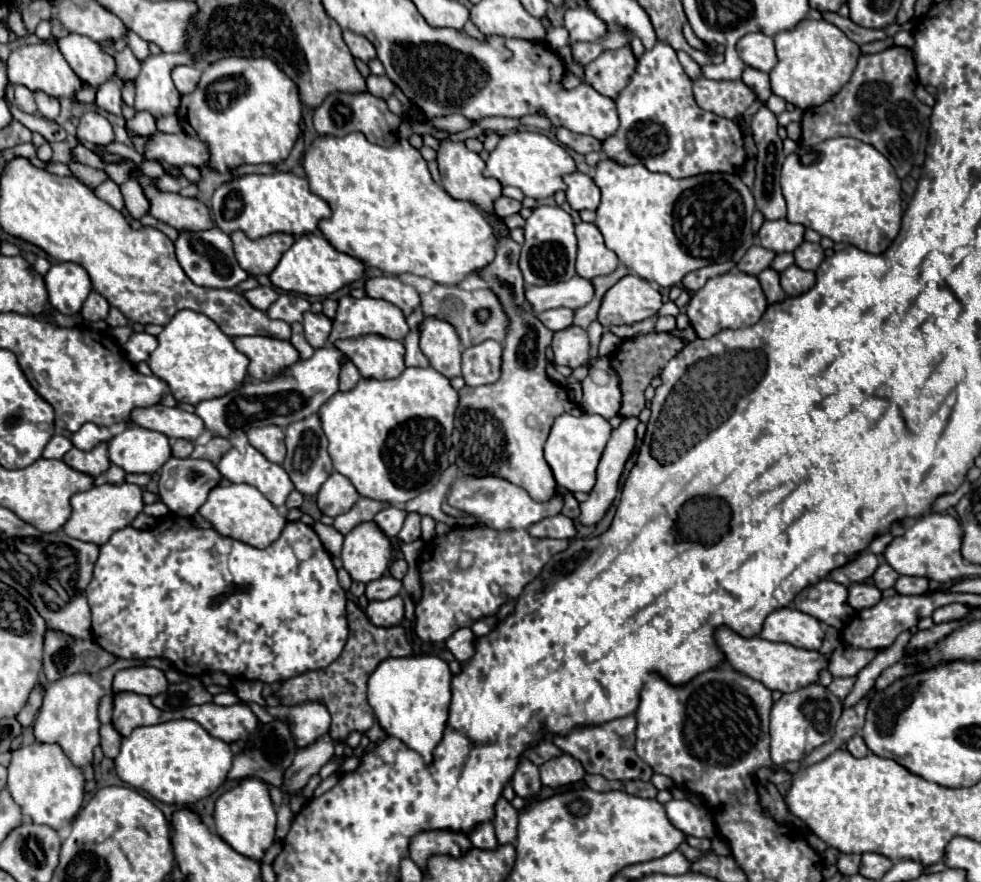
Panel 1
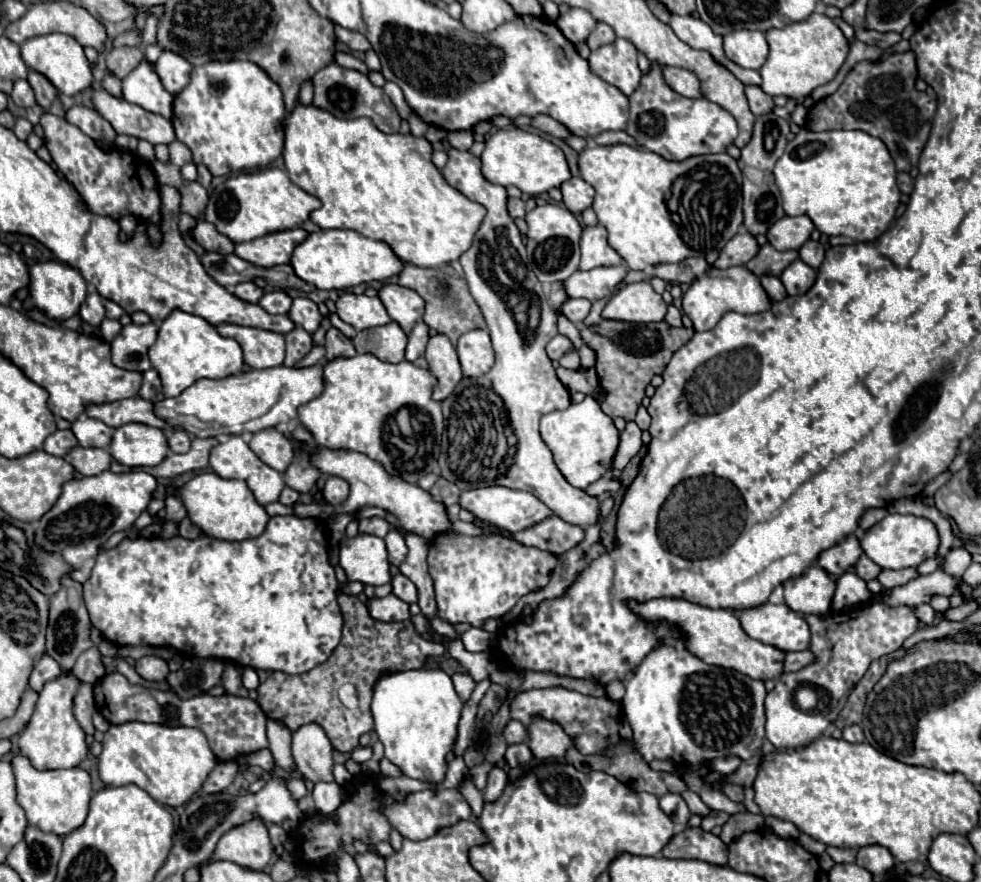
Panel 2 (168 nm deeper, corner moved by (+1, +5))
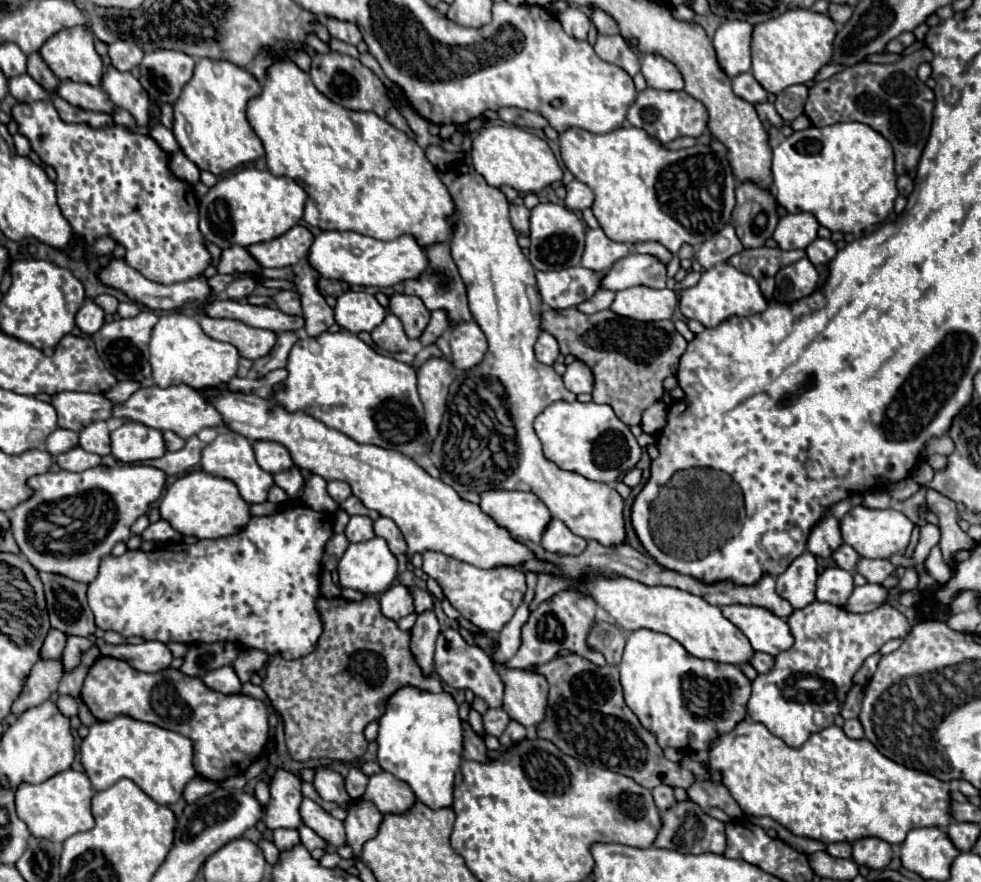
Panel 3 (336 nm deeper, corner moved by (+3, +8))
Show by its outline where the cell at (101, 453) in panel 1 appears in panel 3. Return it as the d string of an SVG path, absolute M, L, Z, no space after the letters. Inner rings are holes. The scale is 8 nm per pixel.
M73 447L67 453L61 453L55 457L55 461L61 465L65 471L85 471L101 465L101 457L93 455L89 451L83 451L81 447Z

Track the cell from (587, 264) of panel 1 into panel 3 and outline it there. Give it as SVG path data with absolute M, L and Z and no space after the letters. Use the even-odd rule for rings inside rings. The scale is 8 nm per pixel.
M601 227L599 229L589 229L581 265L589 267L591 271L607 271L617 259L621 259L625 255L629 255L629 247L625 243L611 241L603 233Z

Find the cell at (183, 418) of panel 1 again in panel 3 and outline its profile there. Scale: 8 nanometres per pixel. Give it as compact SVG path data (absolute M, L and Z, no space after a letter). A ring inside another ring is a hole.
M63 391L53 395L53 407L59 417L59 427L81 431L91 421L109 421L115 403L105 399L105 395Z

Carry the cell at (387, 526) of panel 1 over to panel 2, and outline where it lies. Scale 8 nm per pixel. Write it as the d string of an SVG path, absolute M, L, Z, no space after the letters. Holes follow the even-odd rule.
M365 518L365 520L359 520L359 532L361 534L373 534L373 536L385 538L387 530L389 530L389 524L383 518Z

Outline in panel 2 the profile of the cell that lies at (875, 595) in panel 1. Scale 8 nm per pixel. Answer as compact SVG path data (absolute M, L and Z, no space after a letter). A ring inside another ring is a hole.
M845 572L835 582L835 594L833 594L833 610L845 610L857 604L865 604L871 598L871 592L867 590L867 584L855 574Z

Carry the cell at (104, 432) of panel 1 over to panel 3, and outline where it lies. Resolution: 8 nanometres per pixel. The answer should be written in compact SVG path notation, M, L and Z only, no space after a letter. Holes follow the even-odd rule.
M95 421L89 423L81 433L79 433L79 445L97 455L109 455L111 453L111 441L109 441L109 427L105 421Z

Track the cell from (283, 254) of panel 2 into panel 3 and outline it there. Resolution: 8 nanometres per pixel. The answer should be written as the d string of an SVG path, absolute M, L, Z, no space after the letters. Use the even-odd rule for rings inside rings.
M295 225L271 241L249 245L247 251L253 255L253 259L257 259L261 267L289 267L307 257L311 243L311 231L303 225Z

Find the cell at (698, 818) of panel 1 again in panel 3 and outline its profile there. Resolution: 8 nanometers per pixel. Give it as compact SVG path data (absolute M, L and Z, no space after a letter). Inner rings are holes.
M669 785L655 787L653 797L655 797L655 805L659 807L659 811L667 811L669 807L673 807L673 803L677 803L675 795L673 795L673 789Z

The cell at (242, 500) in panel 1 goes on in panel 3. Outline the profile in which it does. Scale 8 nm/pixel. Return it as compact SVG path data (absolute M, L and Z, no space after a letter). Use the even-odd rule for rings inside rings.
M205 471L187 473L175 483L171 483L161 499L159 511L161 517L167 519L173 529L183 535L193 535L197 539L217 539L235 535L237 531L245 529L245 523L249 523L251 519L249 503L241 499L237 485L229 479L221 479Z

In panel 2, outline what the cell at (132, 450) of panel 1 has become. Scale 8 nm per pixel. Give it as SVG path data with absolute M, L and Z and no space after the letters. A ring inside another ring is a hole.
M123 424L115 430L109 454L123 466L157 466L167 456L169 446L159 428L147 424Z

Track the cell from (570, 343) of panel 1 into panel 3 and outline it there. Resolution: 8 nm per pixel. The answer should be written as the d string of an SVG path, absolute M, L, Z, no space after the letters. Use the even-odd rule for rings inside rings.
M543 331L535 343L535 357L545 365L553 365L559 357L559 343L547 331Z

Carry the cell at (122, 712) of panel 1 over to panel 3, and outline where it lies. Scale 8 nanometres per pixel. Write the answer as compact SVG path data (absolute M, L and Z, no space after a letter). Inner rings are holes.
M99 657L89 667L81 699L99 721L127 715L189 737L195 743L195 769L211 781L245 773L251 763L259 761L269 741L269 711L263 701L243 693L223 695L211 691L201 679L187 677L177 669L141 673L121 659Z

